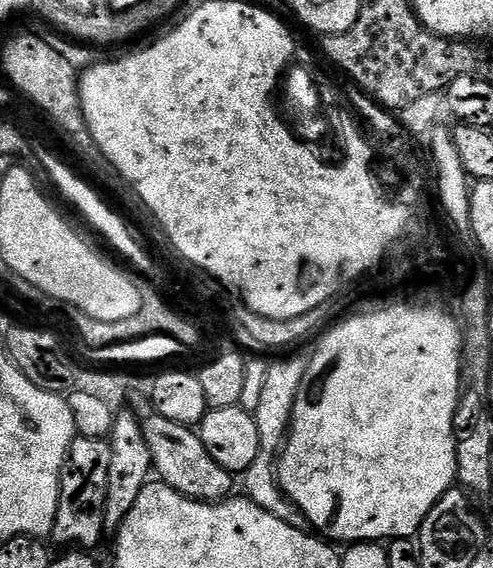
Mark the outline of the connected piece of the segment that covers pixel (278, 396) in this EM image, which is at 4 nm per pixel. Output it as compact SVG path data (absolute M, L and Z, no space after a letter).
M303 357L302 359L289 358L286 362L272 363L269 366L267 380L263 380L263 394L259 396L259 404L255 411L259 436L261 437L261 454L255 460L255 464L251 464L251 468L247 468L243 475L246 490L244 490L244 493L249 501L255 503L259 508L271 512L279 520L283 520L292 526L301 526L303 519L301 511L291 505L289 499L281 493L275 481L274 451L278 449L279 443L282 441L287 429L289 413L293 410L295 396L299 390L299 384L305 375L306 365L306 359Z

